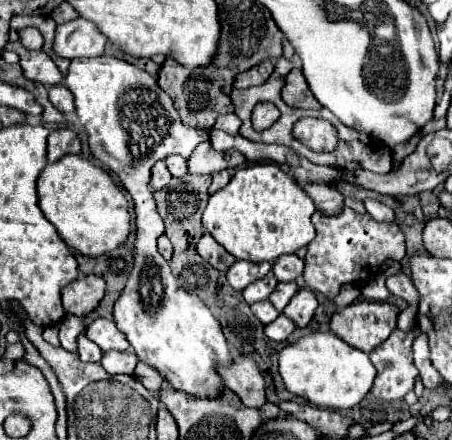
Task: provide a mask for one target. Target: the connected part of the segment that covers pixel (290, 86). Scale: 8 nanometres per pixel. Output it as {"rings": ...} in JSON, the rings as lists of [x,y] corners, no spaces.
{"rings":[[[294,68],[286,78],[284,78],[284,88],[282,88],[282,100],[288,106],[294,108],[312,108],[312,110],[320,110],[322,106],[318,104],[318,100],[312,96],[312,92],[308,92],[308,84],[304,80],[302,68]]]}

